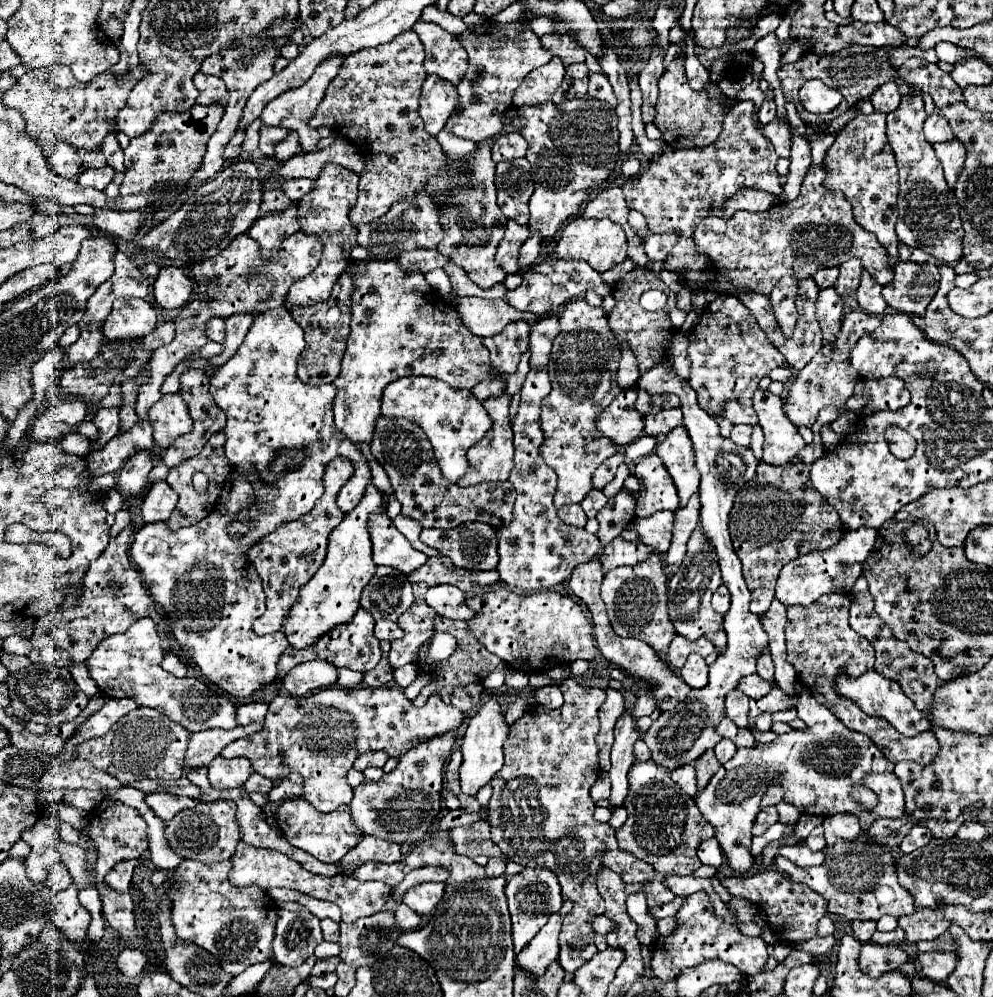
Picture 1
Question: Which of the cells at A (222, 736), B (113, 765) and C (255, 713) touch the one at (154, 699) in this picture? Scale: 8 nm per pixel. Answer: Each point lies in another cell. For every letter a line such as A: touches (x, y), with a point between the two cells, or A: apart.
A: touches (215, 727)
B: touches (177, 723)
C: touches (236, 716)

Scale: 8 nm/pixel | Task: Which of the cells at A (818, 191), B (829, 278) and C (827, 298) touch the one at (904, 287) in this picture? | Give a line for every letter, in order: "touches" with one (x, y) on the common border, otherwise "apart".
A: touches (890, 279)
B: apart
C: apart

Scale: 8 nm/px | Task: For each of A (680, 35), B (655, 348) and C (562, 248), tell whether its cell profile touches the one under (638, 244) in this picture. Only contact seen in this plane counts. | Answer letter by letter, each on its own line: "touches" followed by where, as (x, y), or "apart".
A: apart
B: touches (647, 269)
C: touches (627, 245)

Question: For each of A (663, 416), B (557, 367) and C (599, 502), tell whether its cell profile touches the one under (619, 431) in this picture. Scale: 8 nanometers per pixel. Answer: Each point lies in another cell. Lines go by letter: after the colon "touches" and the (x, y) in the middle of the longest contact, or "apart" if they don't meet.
A: touches (643, 425)
B: touches (598, 429)
C: apart

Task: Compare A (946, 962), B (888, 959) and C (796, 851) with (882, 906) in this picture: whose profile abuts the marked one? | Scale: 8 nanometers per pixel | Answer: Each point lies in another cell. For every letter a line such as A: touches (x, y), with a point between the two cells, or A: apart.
A: apart
B: apart
C: touches (801, 866)

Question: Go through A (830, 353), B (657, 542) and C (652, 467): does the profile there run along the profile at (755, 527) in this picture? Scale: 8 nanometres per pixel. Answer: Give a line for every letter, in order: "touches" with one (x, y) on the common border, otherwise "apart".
A: touches (822, 409)
B: apart
C: apart

